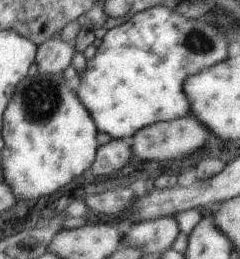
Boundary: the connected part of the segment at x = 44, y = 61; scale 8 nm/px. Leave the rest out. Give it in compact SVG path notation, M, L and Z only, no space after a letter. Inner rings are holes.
M51 38L38 46L36 62L42 74L60 74L71 65L74 56L74 42L64 42L61 38Z

